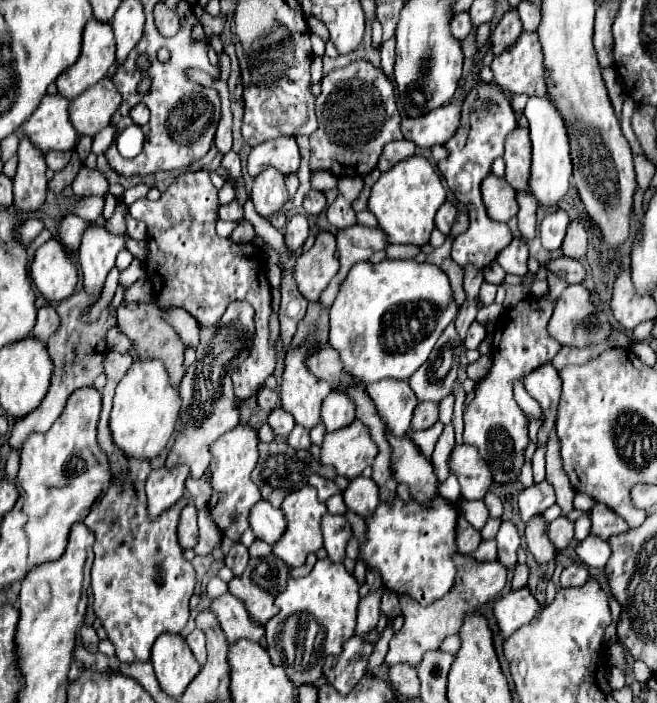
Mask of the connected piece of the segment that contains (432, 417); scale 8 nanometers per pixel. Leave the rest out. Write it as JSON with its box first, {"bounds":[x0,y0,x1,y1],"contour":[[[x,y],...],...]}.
{"bounds":[412,402,438,430],"contour":[[[420,402],[412,416],[412,430],[426,430],[438,420],[438,404]]]}

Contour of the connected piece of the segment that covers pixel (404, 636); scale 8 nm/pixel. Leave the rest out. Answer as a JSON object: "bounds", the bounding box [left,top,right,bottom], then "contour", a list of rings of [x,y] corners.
{"bounds":[386,554,506,666],"contour":[[[456,554],[454,556],[458,574],[456,574],[456,584],[452,586],[452,590],[432,602],[430,606],[420,606],[418,602],[412,602],[410,598],[402,596],[400,604],[402,604],[402,616],[404,616],[404,626],[402,630],[390,640],[390,650],[386,654],[386,664],[398,664],[398,662],[410,662],[410,666],[418,666],[418,662],[422,660],[424,652],[428,650],[436,650],[440,646],[440,642],[450,636],[450,634],[458,634],[464,616],[476,612],[484,602],[494,600],[500,590],[506,584],[506,568],[494,560],[494,562],[478,562],[472,556],[466,554]]]}

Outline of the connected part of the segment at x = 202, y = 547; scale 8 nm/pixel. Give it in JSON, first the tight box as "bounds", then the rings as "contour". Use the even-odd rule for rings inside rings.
{"bounds":[194,510,222,556],"contour":[[[208,510],[198,512],[198,526],[200,526],[200,540],[194,548],[194,552],[196,552],[196,556],[206,556],[212,552],[216,542],[220,542],[222,534],[220,534],[218,526],[212,522],[212,516]]]}

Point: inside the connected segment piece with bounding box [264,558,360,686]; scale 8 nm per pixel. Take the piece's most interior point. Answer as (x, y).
(329, 594)

